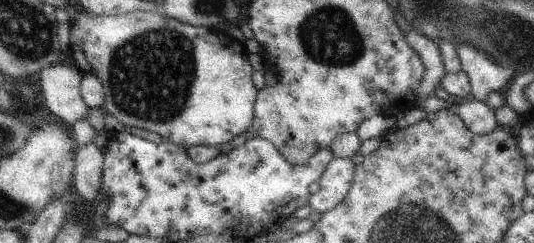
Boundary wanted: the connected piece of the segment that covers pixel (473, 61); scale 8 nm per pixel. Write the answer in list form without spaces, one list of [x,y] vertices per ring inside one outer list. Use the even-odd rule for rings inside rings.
[[[458,41],[455,47],[461,59],[461,67],[470,79],[470,99],[486,103],[488,95],[494,91],[504,92],[513,81],[516,74],[510,67],[500,67],[486,57],[484,50],[478,51],[472,45],[464,45]]]

